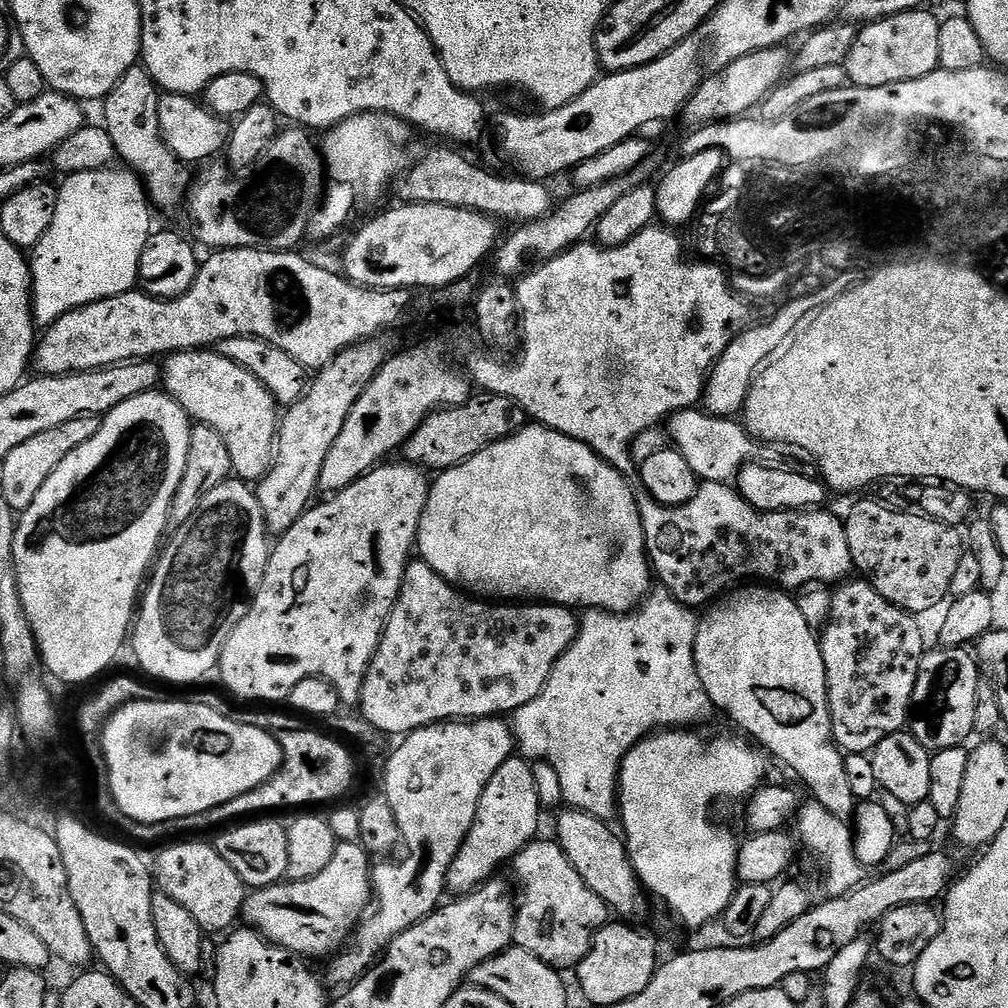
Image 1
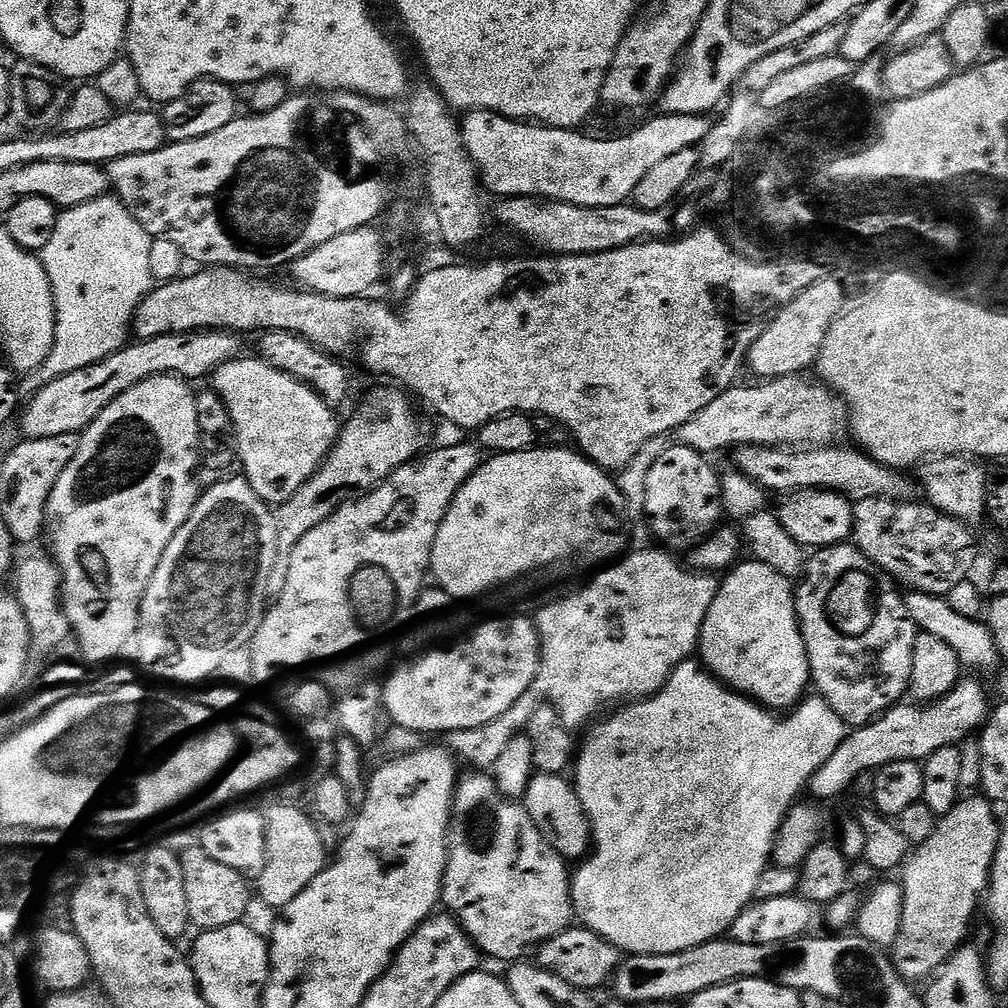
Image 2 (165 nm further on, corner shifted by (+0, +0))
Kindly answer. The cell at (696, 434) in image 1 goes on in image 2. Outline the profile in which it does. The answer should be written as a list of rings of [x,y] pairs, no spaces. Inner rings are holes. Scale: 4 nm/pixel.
[[[742,444],[735,449],[734,466],[746,478],[750,478],[759,488],[769,494],[791,494],[809,490],[836,492],[845,496],[849,502],[866,498],[899,500],[912,502],[918,496],[918,484],[915,479],[907,480],[905,473],[873,460],[859,447],[836,448],[840,446],[781,446],[771,448],[761,444]]]

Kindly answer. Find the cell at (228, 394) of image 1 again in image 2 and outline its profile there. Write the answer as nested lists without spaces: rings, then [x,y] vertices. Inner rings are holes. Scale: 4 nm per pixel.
[[[237,358],[218,366],[210,377],[211,391],[217,392],[230,410],[230,418],[238,430],[238,446],[242,458],[243,477],[249,486],[270,506],[286,502],[320,468],[329,450],[336,445],[341,421],[336,421],[333,405],[327,404],[309,384],[295,380],[290,374],[267,364],[265,360]]]

